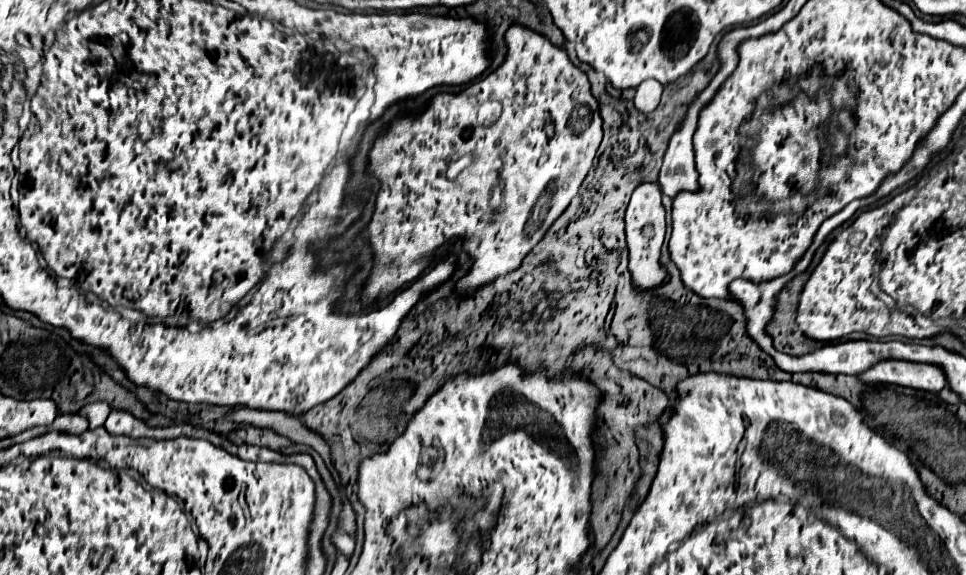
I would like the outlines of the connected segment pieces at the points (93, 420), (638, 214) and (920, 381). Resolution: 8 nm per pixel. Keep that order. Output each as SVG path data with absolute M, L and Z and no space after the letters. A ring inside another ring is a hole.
M93 402L93 404L87 404L79 414L83 414L89 420L91 428L97 428L97 426L103 426L109 412L111 408L107 406L107 402Z
M641 184L629 202L625 214L625 234L627 234L627 248L629 248L629 274L631 284L637 290L657 290L667 280L667 270L661 266L661 246L665 240L665 208L661 204L661 188L659 184Z
M883 360L859 374L859 380L865 386L895 384L925 392L939 392L947 384L945 374L937 366L915 364L905 360Z

